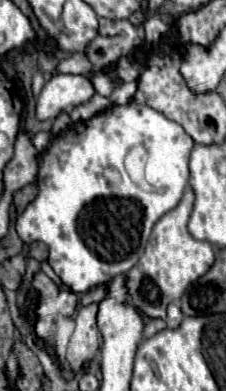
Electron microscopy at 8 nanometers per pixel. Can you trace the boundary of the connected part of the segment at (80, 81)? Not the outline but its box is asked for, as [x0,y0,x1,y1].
[36,74,96,120]

